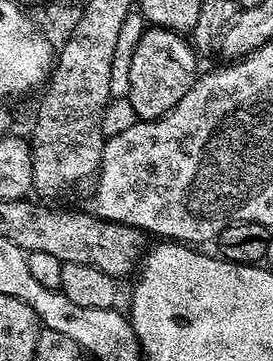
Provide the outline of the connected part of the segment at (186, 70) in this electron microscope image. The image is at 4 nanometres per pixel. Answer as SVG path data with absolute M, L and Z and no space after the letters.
M146 27L139 38L139 46L135 46L135 54L131 56L127 103L133 107L134 117L137 120L160 120L166 116L181 101L183 94L193 88L199 75L197 63L199 57L182 33L172 32L169 28Z

